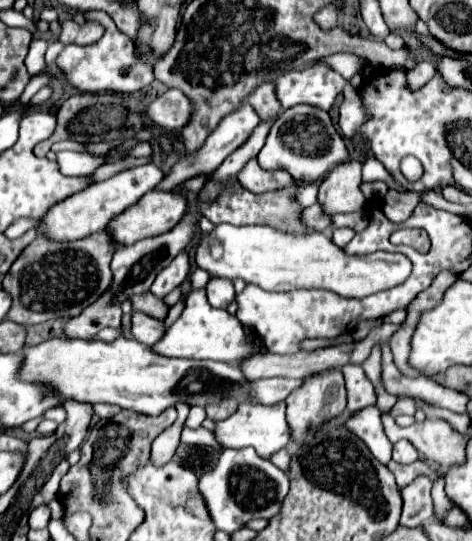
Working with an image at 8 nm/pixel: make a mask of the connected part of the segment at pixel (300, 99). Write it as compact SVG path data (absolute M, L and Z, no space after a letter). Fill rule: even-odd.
M324 60L304 68L292 70L276 78L276 94L282 102L282 110L296 104L312 104L322 110L330 110L336 96L344 90L346 80L334 72Z

